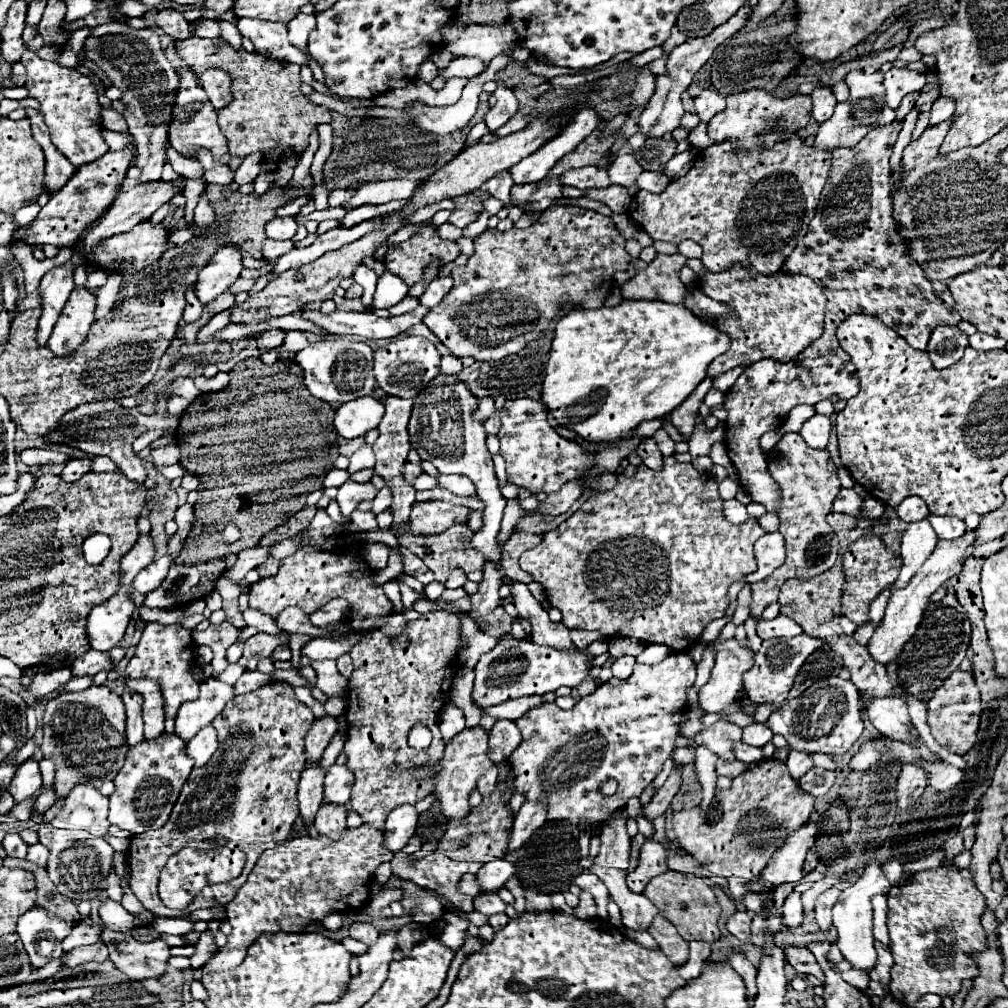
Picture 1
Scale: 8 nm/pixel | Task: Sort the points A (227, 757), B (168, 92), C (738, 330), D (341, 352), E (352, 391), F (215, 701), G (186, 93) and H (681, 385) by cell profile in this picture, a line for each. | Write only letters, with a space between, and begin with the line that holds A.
A
B
C
D E
F
G
H

